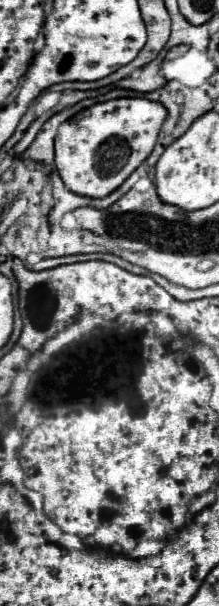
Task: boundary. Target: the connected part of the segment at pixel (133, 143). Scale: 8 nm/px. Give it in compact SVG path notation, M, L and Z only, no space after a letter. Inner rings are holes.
M116 98L94 104L58 128L56 168L74 194L104 198L116 190L154 150L168 110L146 98Z

